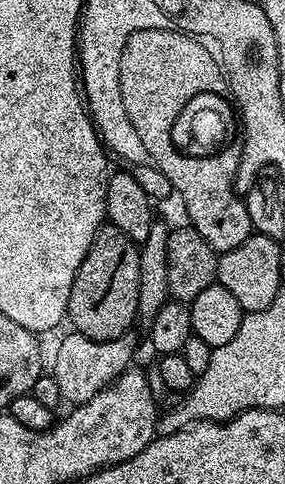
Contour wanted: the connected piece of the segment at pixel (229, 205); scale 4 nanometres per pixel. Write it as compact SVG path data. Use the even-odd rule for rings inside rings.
M136 26L136 34L132 34L132 30L128 32L120 46L122 66L114 80L121 83L126 112L130 112L138 136L142 136L146 148L150 148L150 156L162 164L162 172L182 172L178 184L182 184L182 193L186 192L181 203L190 215L189 223L204 242L210 241L206 232L214 232L214 240L218 240L214 251L221 254L240 246L252 234L246 201L236 191L230 172L210 172L210 164L202 164L202 156L186 155L177 150L172 130L175 117L197 95L223 91L224 73L215 53L206 52L207 45L201 39L181 30L173 31L148 26L146 34L146 26ZM186 172L198 172L198 184L190 184ZM218 232L222 232L222 236L218 236Z

